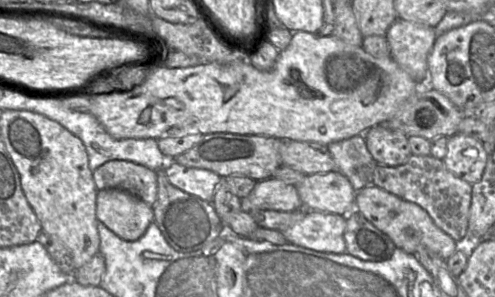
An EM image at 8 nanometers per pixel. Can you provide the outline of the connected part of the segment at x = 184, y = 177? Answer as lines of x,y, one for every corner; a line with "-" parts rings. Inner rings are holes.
168,160
165,172
173,186
207,202
212,202
222,181
222,177
211,170
186,167
175,160

